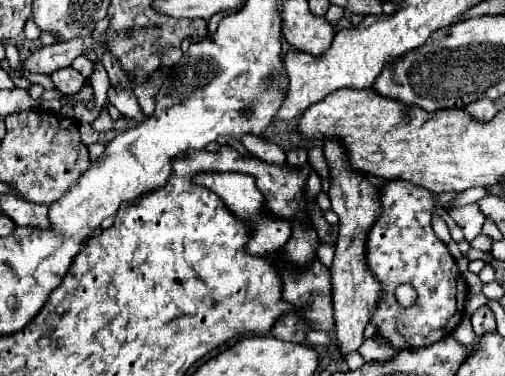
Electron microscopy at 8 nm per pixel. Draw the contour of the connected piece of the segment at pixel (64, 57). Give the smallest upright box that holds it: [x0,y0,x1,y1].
[20,38,94,74]

